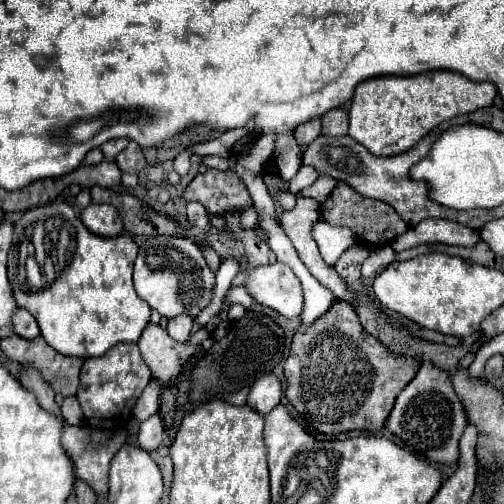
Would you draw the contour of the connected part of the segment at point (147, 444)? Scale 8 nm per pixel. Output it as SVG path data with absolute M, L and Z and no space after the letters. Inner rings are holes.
M158 415L148 417L142 421L140 431L138 431L138 445L144 451L154 451L162 445L165 435L165 426L163 420Z

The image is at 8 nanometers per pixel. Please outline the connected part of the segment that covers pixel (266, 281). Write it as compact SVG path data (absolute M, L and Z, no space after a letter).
M284 263L256 267L248 275L246 289L258 303L278 311L280 315L294 319L304 311L302 283Z

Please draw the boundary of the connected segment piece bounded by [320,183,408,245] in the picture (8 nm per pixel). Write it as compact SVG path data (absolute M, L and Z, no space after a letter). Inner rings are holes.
M336 183L334 191L328 195L328 199L322 203L322 219L330 225L346 225L354 231L354 235L368 245L388 245L398 235L408 231L408 225L402 221L402 217L384 201L374 201L358 195L350 185Z

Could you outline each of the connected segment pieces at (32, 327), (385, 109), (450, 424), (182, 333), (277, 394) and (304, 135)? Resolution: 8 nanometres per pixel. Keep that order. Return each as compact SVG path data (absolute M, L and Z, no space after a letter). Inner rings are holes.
M18 307L18 311L14 313L12 325L14 325L14 333L20 335L20 337L24 337L24 339L32 339L32 337L40 335L36 319L26 309L22 309L22 307Z
M426 71L418 75L384 75L362 81L350 105L348 135L378 157L390 157L408 151L436 125L456 115L490 107L496 97L496 85L490 81L472 81L458 71Z
M430 361L422 363L418 375L402 389L402 393L398 395L396 405L386 421L386 427L394 435L398 435L410 449L416 449L416 453L424 455L432 463L458 461L458 457L460 457L458 441L462 437L464 425L466 425L464 409L452 387L450 373L440 367L430 365Z
M178 315L178 317L172 317L168 321L168 333L174 337L174 341L180 341L180 343L186 343L192 335L192 317L186 317L186 315Z
M262 375L252 385L246 403L260 415L266 415L270 409L274 409L280 403L280 397L282 397L280 379L276 375Z
M320 117L316 121L308 121L308 123L300 125L300 127L296 127L294 137L296 137L300 149L306 149L306 145L320 135L320 129L322 129L322 119Z

